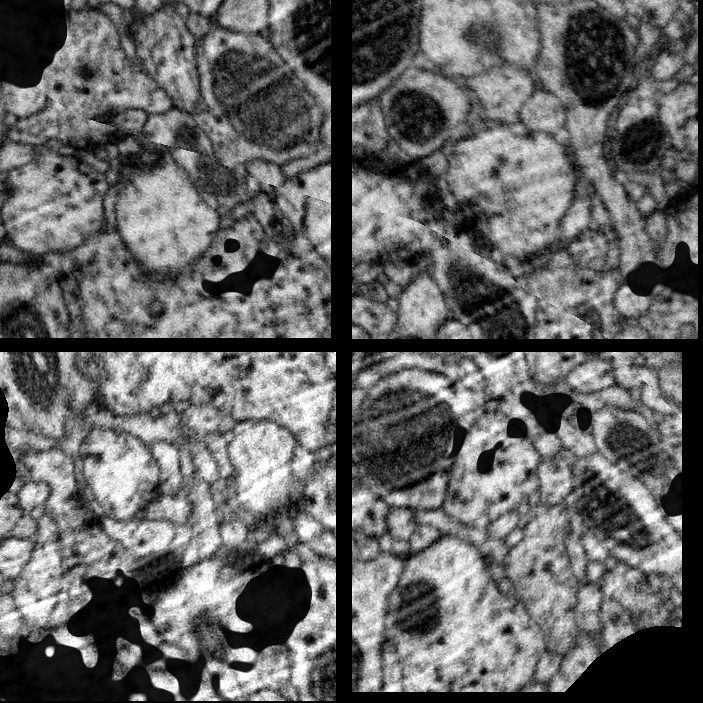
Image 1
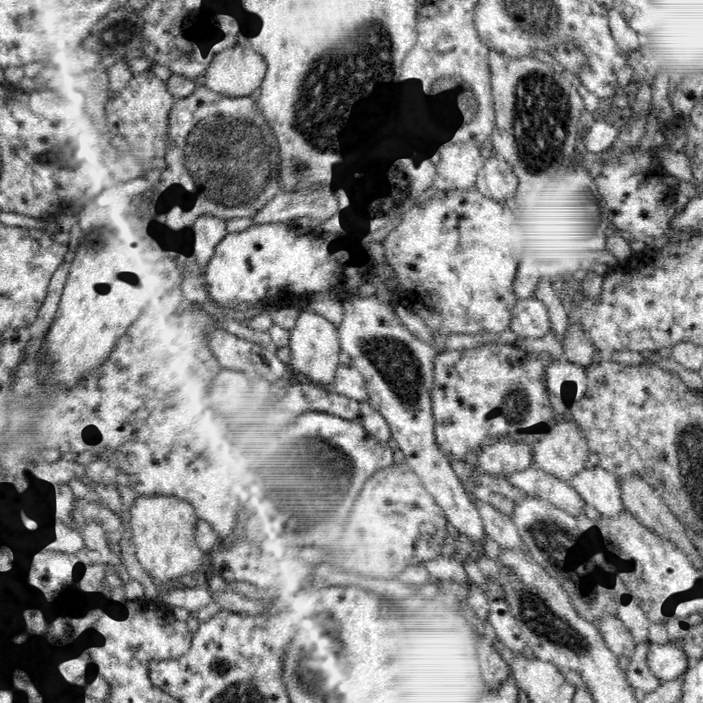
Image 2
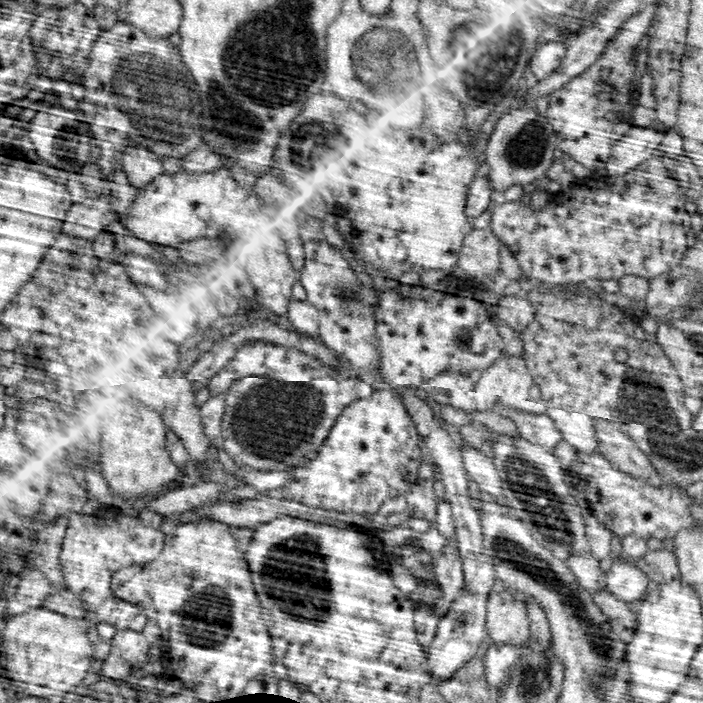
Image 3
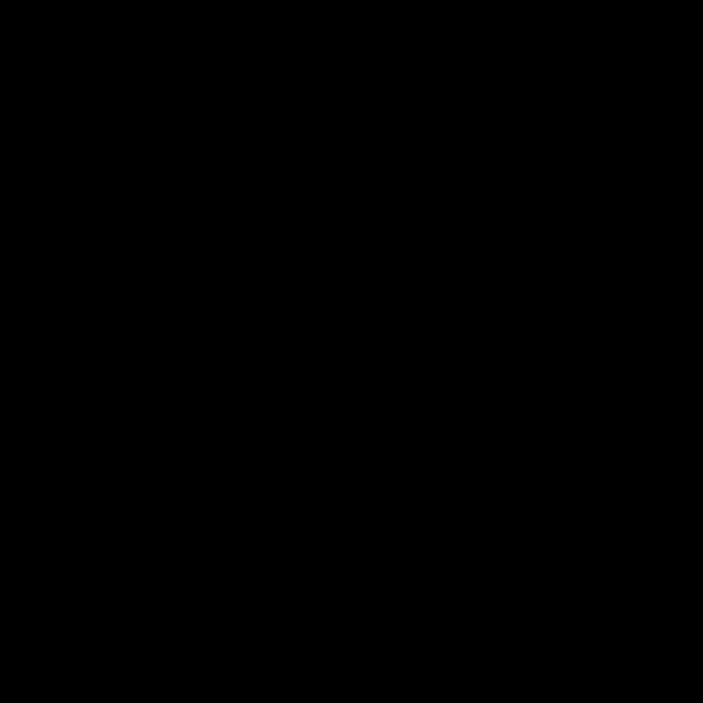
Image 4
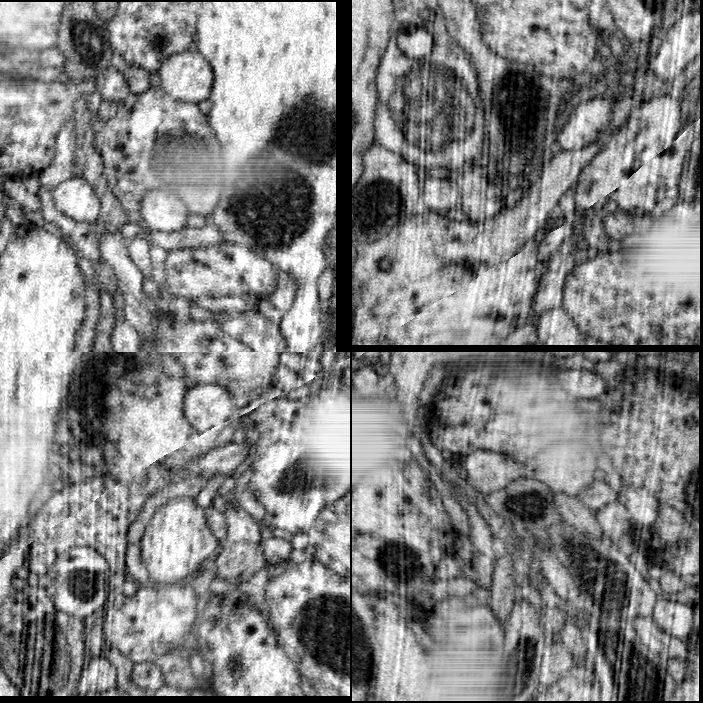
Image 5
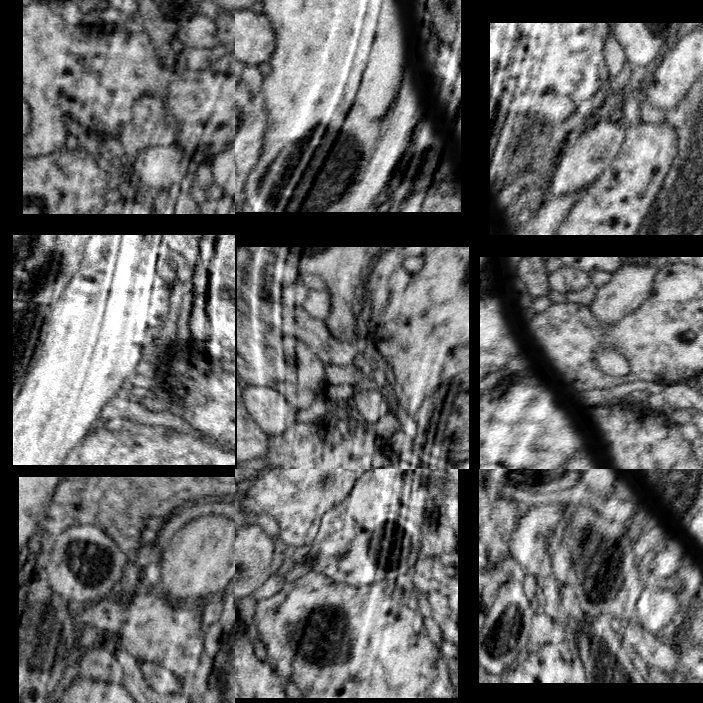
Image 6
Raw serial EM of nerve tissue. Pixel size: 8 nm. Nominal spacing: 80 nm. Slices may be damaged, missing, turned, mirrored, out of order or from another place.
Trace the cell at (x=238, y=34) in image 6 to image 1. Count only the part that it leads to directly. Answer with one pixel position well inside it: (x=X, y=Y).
(x=245, y=9)

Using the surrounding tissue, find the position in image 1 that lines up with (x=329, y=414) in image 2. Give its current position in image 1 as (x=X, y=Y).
(x=422, y=368)

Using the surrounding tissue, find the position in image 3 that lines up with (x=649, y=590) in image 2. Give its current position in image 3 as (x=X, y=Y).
(x=611, y=513)

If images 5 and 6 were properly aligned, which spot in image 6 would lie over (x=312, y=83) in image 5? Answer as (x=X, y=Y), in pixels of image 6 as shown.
(x=384, y=52)

